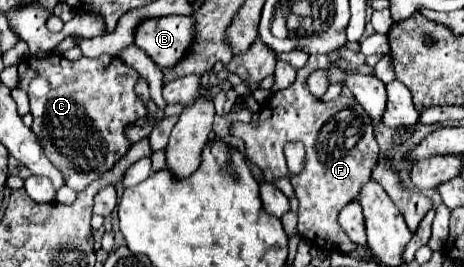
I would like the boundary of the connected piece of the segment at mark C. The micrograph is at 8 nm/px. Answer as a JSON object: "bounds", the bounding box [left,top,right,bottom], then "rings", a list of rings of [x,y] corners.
{"bounds":[19,52,147,192],"rings":[[[59,52],[47,54],[41,58],[25,58],[19,64],[19,88],[29,94],[33,126],[31,130],[39,138],[45,156],[49,162],[63,174],[67,186],[75,192],[81,192],[87,184],[97,180],[103,172],[111,170],[129,150],[129,140],[125,138],[125,130],[147,114],[147,108],[135,94],[135,82],[139,74],[123,64],[117,56],[97,56],[97,58],[79,58],[75,62],[65,60]]]}

